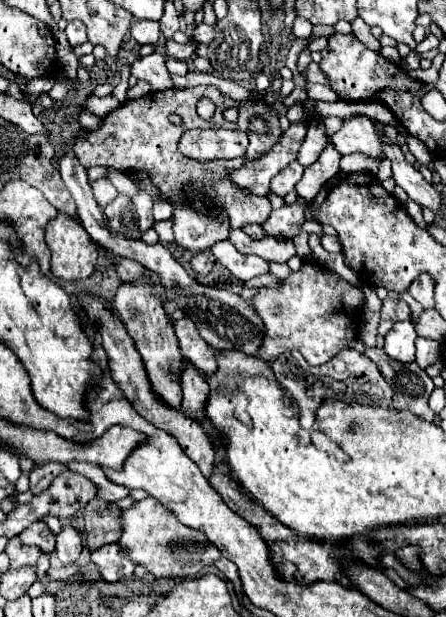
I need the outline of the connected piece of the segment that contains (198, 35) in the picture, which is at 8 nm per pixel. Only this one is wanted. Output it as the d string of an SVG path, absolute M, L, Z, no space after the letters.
M199 24L199 26L195 26L193 36L198 43L209 44L215 36L215 26Z

